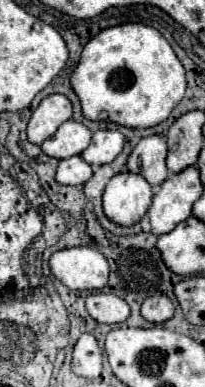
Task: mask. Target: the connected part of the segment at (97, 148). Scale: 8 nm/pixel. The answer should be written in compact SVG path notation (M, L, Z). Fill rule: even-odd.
M95 131L93 133L93 141L91 145L81 153L81 157L89 163L89 165L105 165L111 163L125 145L125 135L121 131Z

